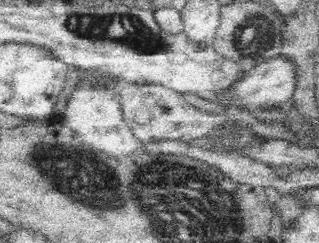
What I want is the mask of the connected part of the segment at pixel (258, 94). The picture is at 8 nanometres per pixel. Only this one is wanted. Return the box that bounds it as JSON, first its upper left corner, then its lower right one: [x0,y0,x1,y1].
[230,56,297,112]

